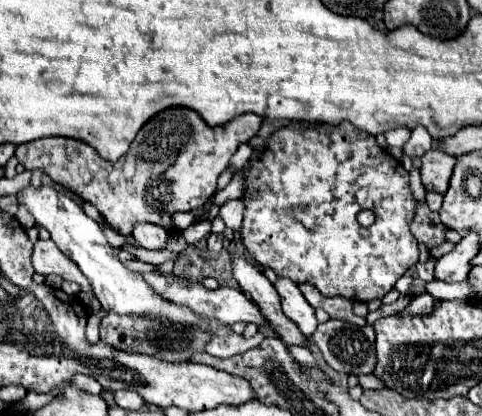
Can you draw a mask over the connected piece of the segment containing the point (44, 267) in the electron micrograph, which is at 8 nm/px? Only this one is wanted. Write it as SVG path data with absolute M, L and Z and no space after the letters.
M37 240L35 242L35 250L33 250L33 266L35 272L39 274L59 274L65 280L77 282L81 288L81 296L87 298L95 298L93 292L89 292L89 282L85 280L85 276L81 274L81 270L77 268L77 264L73 264L73 260L69 260L55 244L53 240Z

